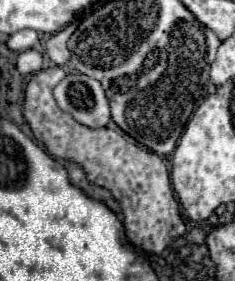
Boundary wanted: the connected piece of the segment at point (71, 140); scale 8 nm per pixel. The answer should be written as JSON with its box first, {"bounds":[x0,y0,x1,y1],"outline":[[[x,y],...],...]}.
{"bounds":[23,65,185,253],"outline":[[[55,65],[49,69],[41,69],[27,83],[23,115],[35,139],[45,145],[49,155],[79,163],[85,169],[87,179],[91,183],[111,191],[123,213],[127,241],[133,247],[143,249],[147,253],[161,253],[185,233],[185,223],[181,219],[179,203],[173,195],[163,159],[149,149],[141,149],[125,141],[125,137],[113,129],[89,129],[77,123],[69,113],[63,113],[53,99],[53,87],[63,77],[63,67]]]}

